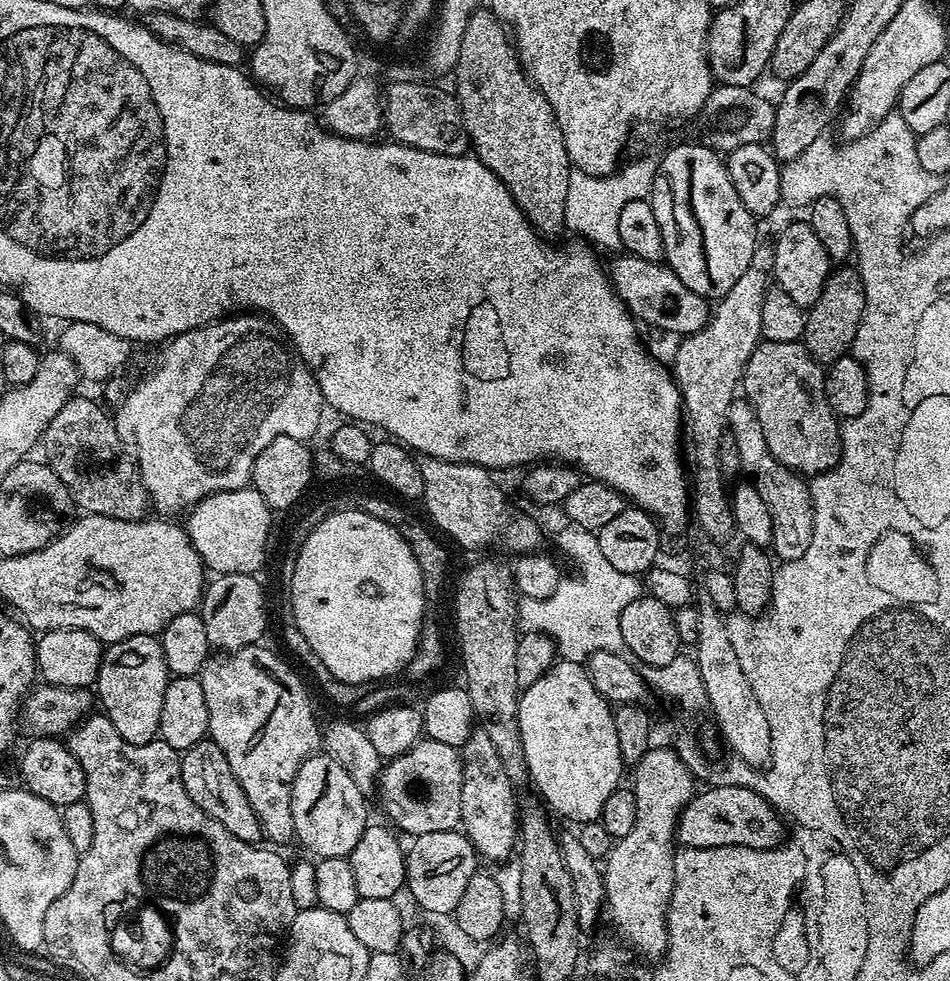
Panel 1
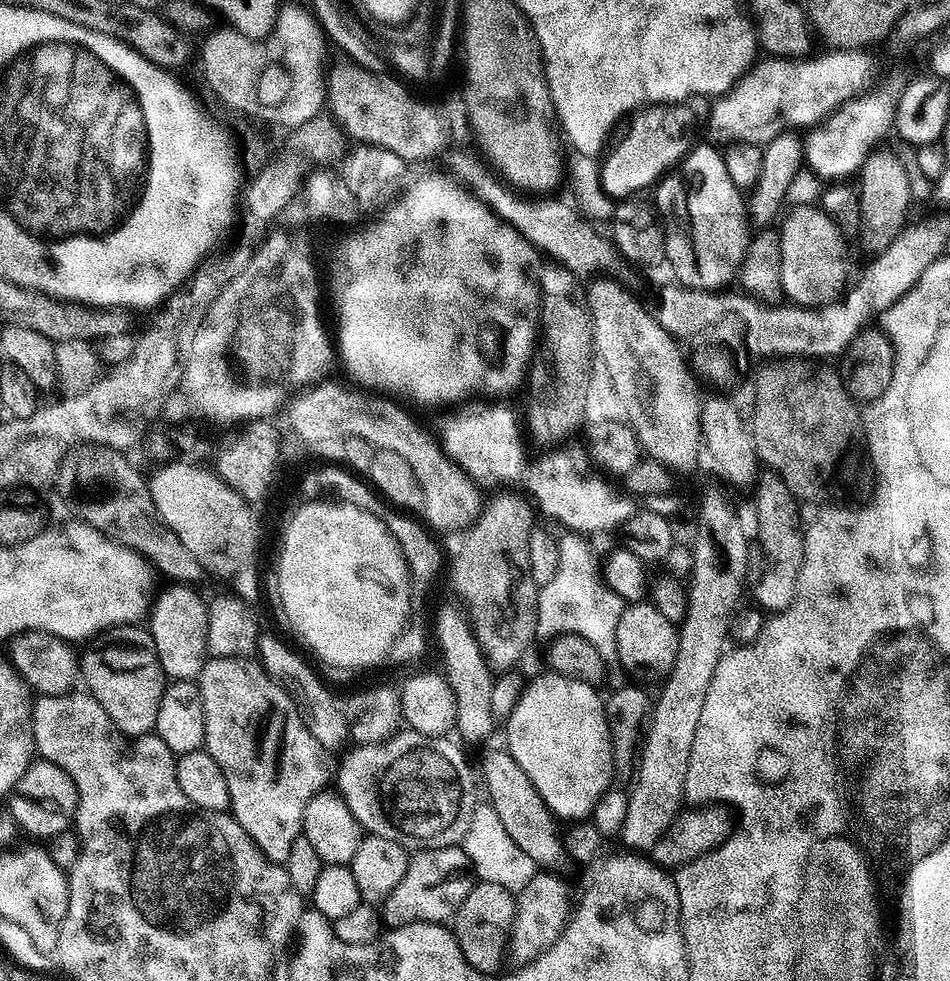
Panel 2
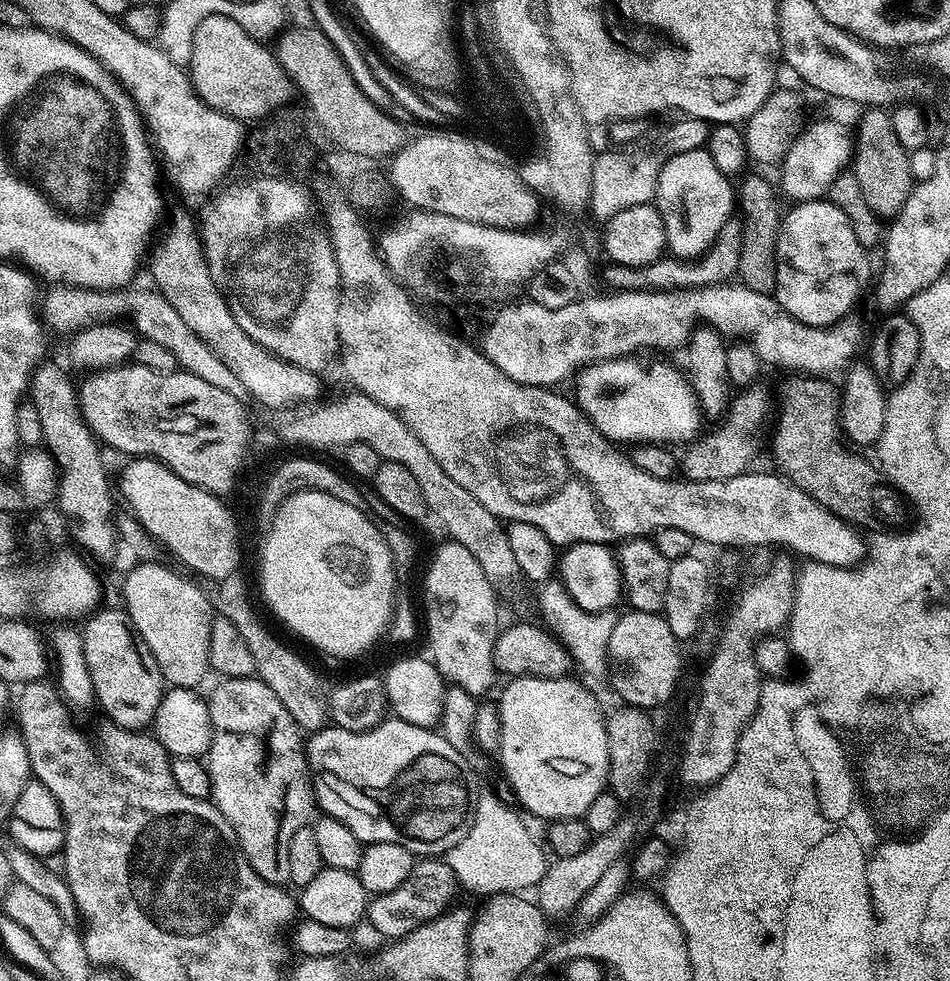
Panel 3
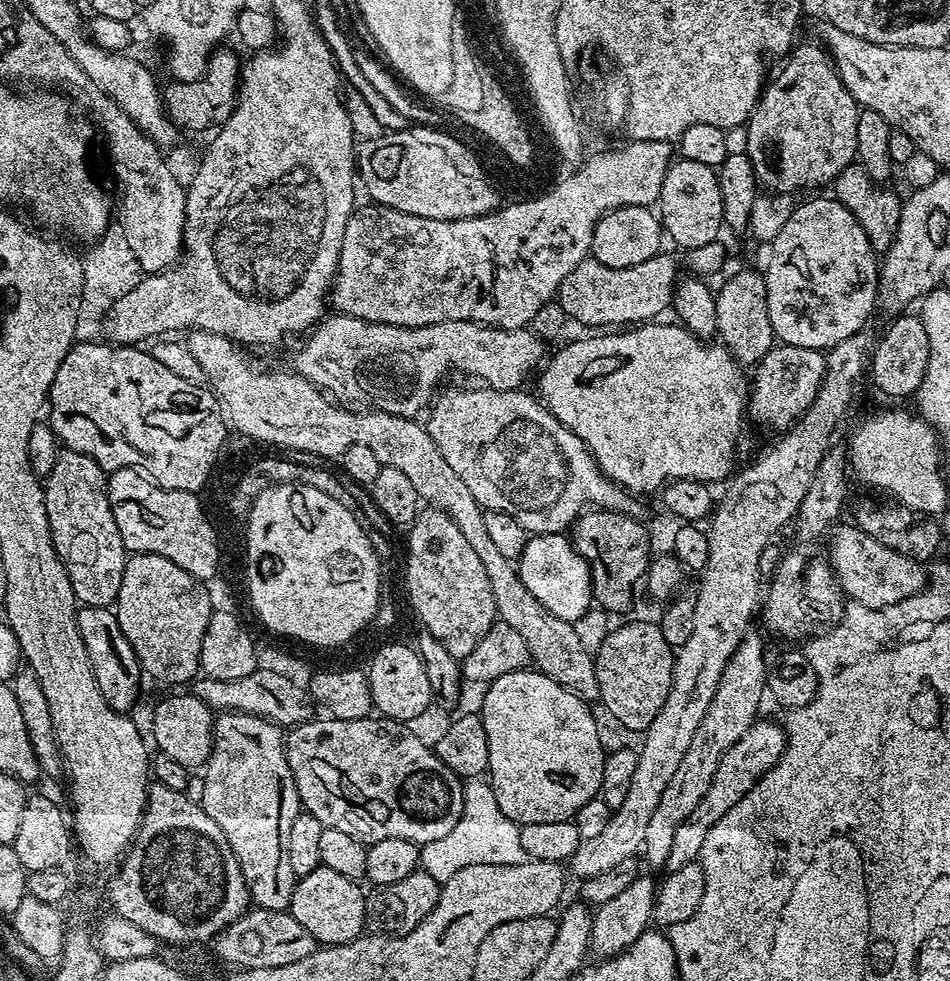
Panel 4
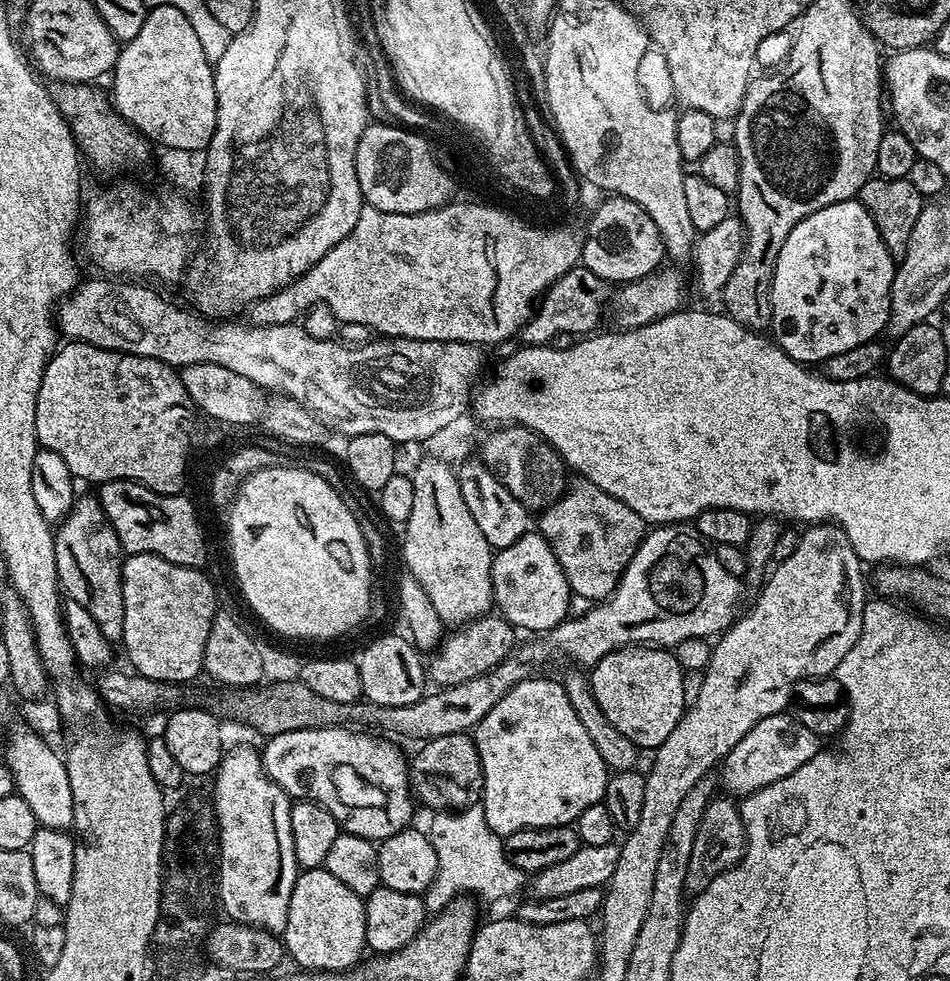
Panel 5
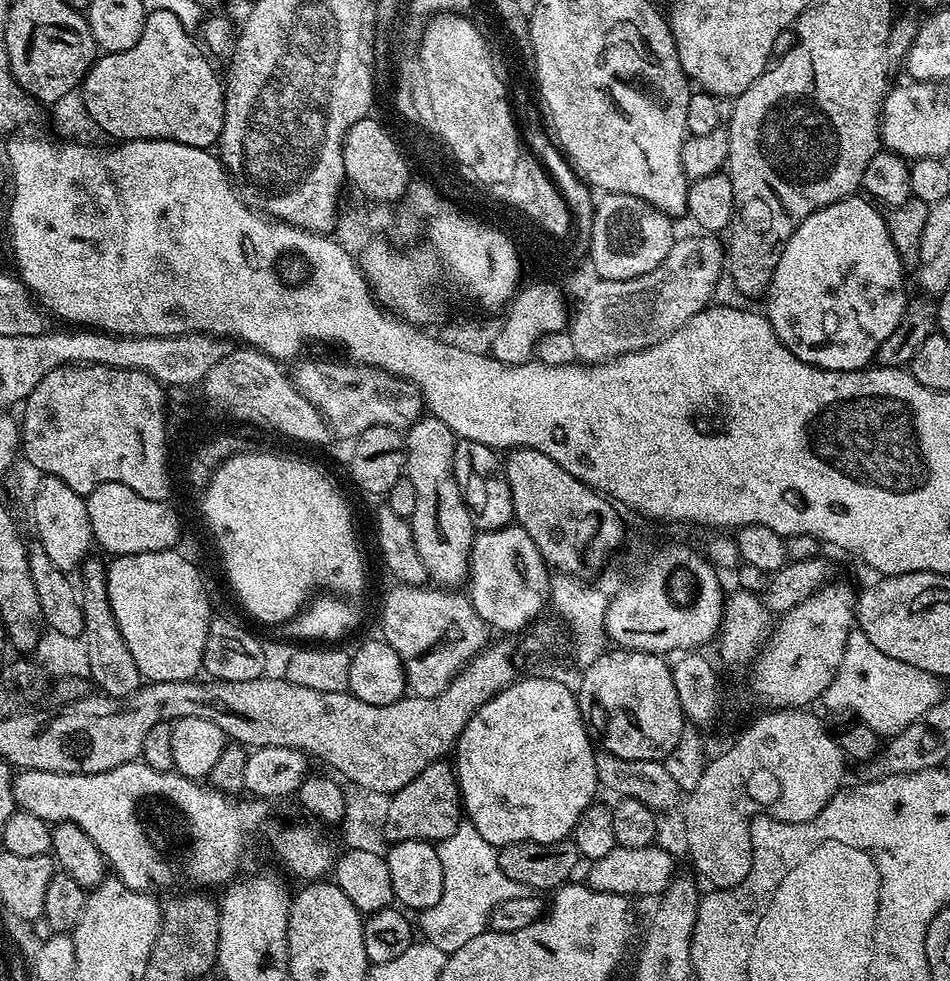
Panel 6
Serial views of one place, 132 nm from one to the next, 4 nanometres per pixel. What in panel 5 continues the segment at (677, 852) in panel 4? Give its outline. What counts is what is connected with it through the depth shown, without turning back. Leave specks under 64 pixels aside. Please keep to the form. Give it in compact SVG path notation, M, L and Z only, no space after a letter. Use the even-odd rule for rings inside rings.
M783 712L760 719L758 725L724 757L720 764L720 780L727 795L736 798L746 797L758 789L788 777L817 755L822 746L819 736L804 726L797 717L788 715L789 713Z

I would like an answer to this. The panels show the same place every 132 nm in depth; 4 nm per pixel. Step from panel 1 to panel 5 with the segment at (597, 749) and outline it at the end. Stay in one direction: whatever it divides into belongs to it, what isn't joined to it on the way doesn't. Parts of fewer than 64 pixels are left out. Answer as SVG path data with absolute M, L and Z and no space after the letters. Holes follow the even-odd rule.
M548 678L524 680L518 686L514 686L514 690L510 690L498 702L498 706L494 706L494 710L490 710L490 714L486 714L486 718L482 718L482 722L474 729L476 749L480 755L480 765L484 775L482 807L490 830L494 830L501 838L514 834L523 828L562 828L571 825L582 814L582 810L586 810L586 806L594 806L603 801L604 791L608 785L610 770L602 762L602 754L598 754L594 742L590 742L590 734L586 734L582 722L578 722L578 714L574 714L574 706L570 706L570 698L566 698L563 683L556 681L555 684L552 680L544 679Z

